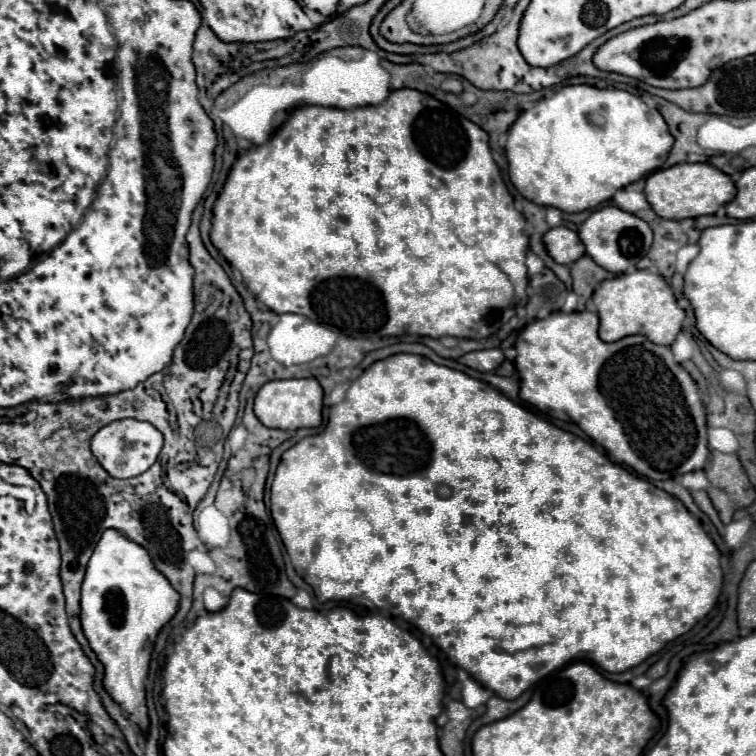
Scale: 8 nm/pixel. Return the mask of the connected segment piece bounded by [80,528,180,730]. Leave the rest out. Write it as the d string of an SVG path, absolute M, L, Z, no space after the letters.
M114 528L102 534L86 566L80 620L90 648L104 664L104 688L140 730L148 728L144 680L150 654L160 628L176 614L178 602L180 594L168 578L156 570L146 548Z

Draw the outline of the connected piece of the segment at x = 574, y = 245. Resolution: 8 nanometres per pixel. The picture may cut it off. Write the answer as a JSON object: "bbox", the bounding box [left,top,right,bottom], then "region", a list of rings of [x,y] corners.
{"bbox":[542,226,584,264],"region":[[[566,226],[550,228],[542,240],[544,240],[548,254],[558,264],[572,264],[584,254],[584,246],[582,246],[578,234]]]}

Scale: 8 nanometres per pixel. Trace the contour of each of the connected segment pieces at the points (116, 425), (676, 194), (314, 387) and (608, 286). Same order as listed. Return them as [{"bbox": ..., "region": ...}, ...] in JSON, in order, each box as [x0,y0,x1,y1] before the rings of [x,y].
[{"bbox":[92,420,162,478],"region":[[[116,420],[100,428],[92,438],[92,454],[98,458],[100,466],[114,478],[134,478],[146,472],[158,458],[162,450],[162,434],[148,422],[140,420]]]},{"bbox":[644,162,736,220],"region":[[[708,162],[696,164],[676,164],[670,168],[662,168],[652,172],[646,178],[644,194],[652,206],[652,210],[666,220],[684,220],[684,218],[698,218],[706,214],[716,214],[720,206],[730,202],[736,194],[736,186],[728,174],[720,172]]]},{"bbox":[254,378,322,430],"region":[[[292,378],[266,382],[254,398],[254,414],[264,426],[280,430],[318,428],[322,424],[322,386],[316,378]]]},{"bbox":[592,270,684,346],"region":[[[636,270],[632,274],[620,274],[612,280],[606,280],[592,294],[592,302],[600,316],[600,338],[604,342],[616,342],[630,334],[644,334],[654,344],[670,346],[684,320],[684,310],[676,304],[672,288],[660,274],[648,270]]]}]

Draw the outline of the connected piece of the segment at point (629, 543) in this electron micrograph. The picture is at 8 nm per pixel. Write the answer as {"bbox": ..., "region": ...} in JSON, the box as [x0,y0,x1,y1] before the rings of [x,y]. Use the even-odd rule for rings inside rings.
{"bbox":[270,354,722,700],"region":[[[394,354],[394,356],[388,356],[384,360],[378,360],[374,362],[370,368],[364,370],[362,376],[358,376],[350,388],[346,390],[346,398],[342,404],[336,404],[330,408],[330,416],[328,416],[328,424],[326,428],[320,432],[320,434],[314,434],[314,436],[306,436],[302,438],[298,444],[294,444],[292,448],[288,448],[284,454],[282,454],[282,460],[278,464],[278,470],[276,470],[276,476],[274,476],[274,482],[272,482],[272,504],[270,504],[270,512],[272,512],[272,518],[274,518],[274,524],[280,532],[280,538],[286,546],[286,552],[296,568],[296,572],[304,578],[304,582],[308,582],[312,588],[314,588],[314,594],[320,602],[328,602],[328,600],[338,600],[338,602],[350,602],[350,604],[356,604],[356,606],[364,606],[368,610],[372,608],[388,608],[388,612],[392,616],[400,616],[408,622],[414,622],[416,628],[420,628],[424,634],[428,634],[434,644],[438,648],[442,648],[446,652],[446,656],[460,668],[464,668],[468,674],[472,674],[472,678],[480,684],[484,684],[484,688],[496,692],[500,698],[506,698],[506,700],[514,700],[518,698],[524,690],[528,690],[534,682],[546,678],[550,672],[570,664],[570,662],[576,662],[576,660],[584,660],[584,662],[590,662],[590,664],[596,664],[600,666],[602,670],[606,672],[626,672],[628,668],[634,668],[638,666],[640,662],[644,662],[648,656],[656,654],[660,648],[664,648],[666,642],[678,638],[680,634],[686,634],[696,622],[700,622],[716,604],[718,596],[720,596],[720,588],[722,588],[722,568],[720,568],[720,552],[716,548],[716,544],[712,542],[712,538],[702,530],[700,522],[686,510],[686,506],[672,494],[656,488],[654,484],[650,484],[648,480],[642,480],[638,476],[634,476],[632,472],[624,470],[620,464],[614,464],[606,454],[598,452],[590,442],[586,442],[584,438],[578,438],[566,430],[560,430],[558,426],[546,422],[544,418],[536,416],[534,412],[514,404],[510,398],[506,398],[504,394],[500,394],[494,386],[482,382],[482,380],[476,380],[460,370],[452,370],[448,366],[438,366],[434,364],[432,360],[424,358],[424,356],[418,356],[418,354]],[[674,608],[678,610],[678,618],[668,618],[666,612]]]}

